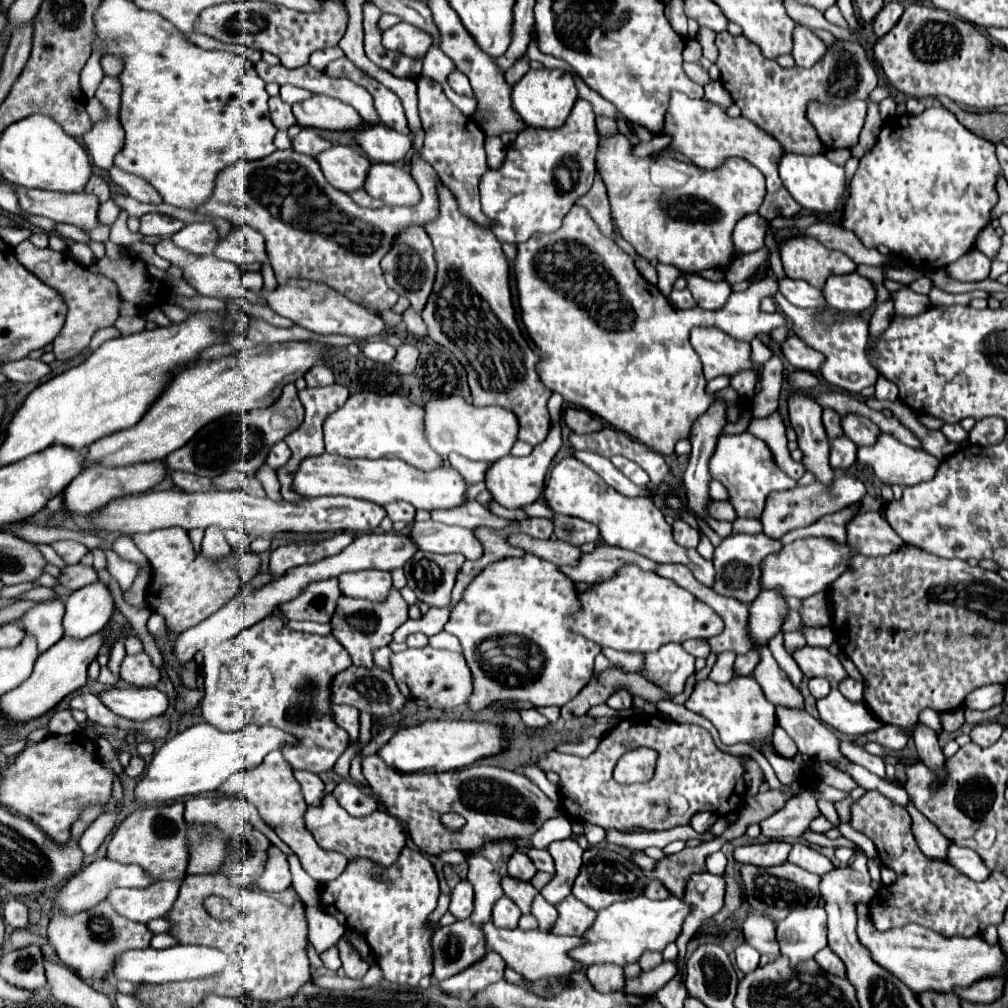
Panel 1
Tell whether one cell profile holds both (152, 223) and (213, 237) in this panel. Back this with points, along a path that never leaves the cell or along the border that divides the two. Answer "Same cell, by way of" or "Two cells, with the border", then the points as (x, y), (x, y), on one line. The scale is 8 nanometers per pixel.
Two cells, with the border (171, 237), (173, 237), (173, 234), (180, 232), (186, 225)

